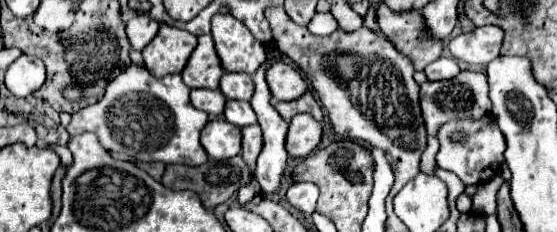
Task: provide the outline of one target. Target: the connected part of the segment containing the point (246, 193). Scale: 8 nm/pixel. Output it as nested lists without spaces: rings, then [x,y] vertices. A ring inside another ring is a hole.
[[[254,179],[248,187],[242,187],[242,189],[238,191],[238,203],[240,203],[240,205],[246,205],[248,199],[252,199],[256,193],[260,193],[260,185],[258,185],[258,181]]]

